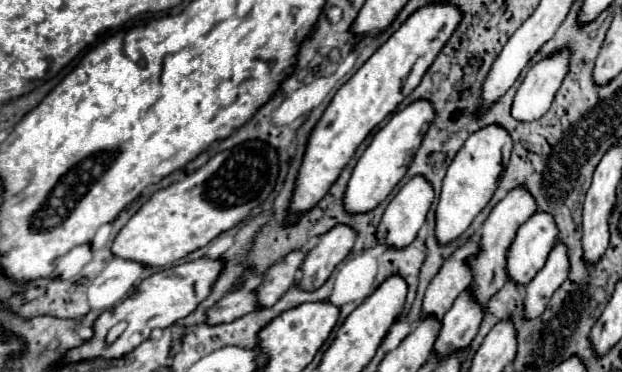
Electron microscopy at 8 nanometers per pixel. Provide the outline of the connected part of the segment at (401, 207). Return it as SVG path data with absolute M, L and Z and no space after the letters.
M415 175L389 203L377 231L379 241L387 241L387 245L393 247L409 245L425 223L433 199L435 191L429 179Z

